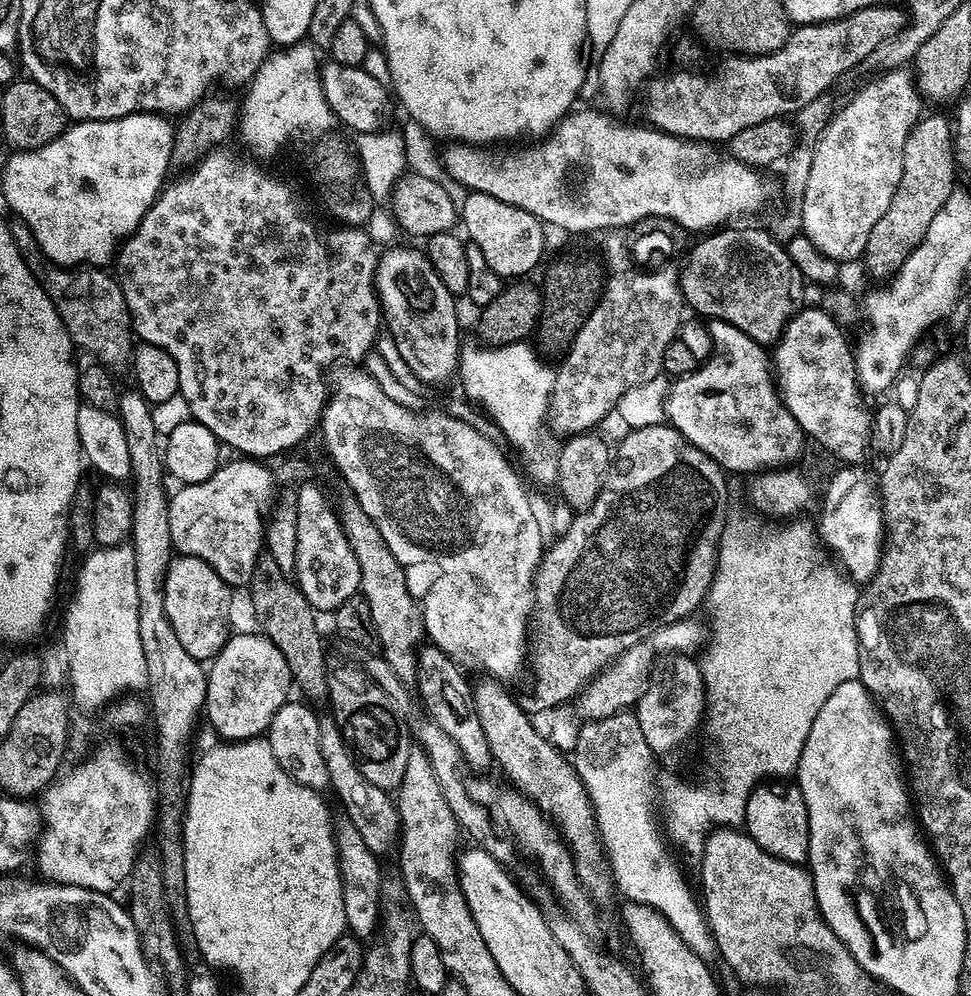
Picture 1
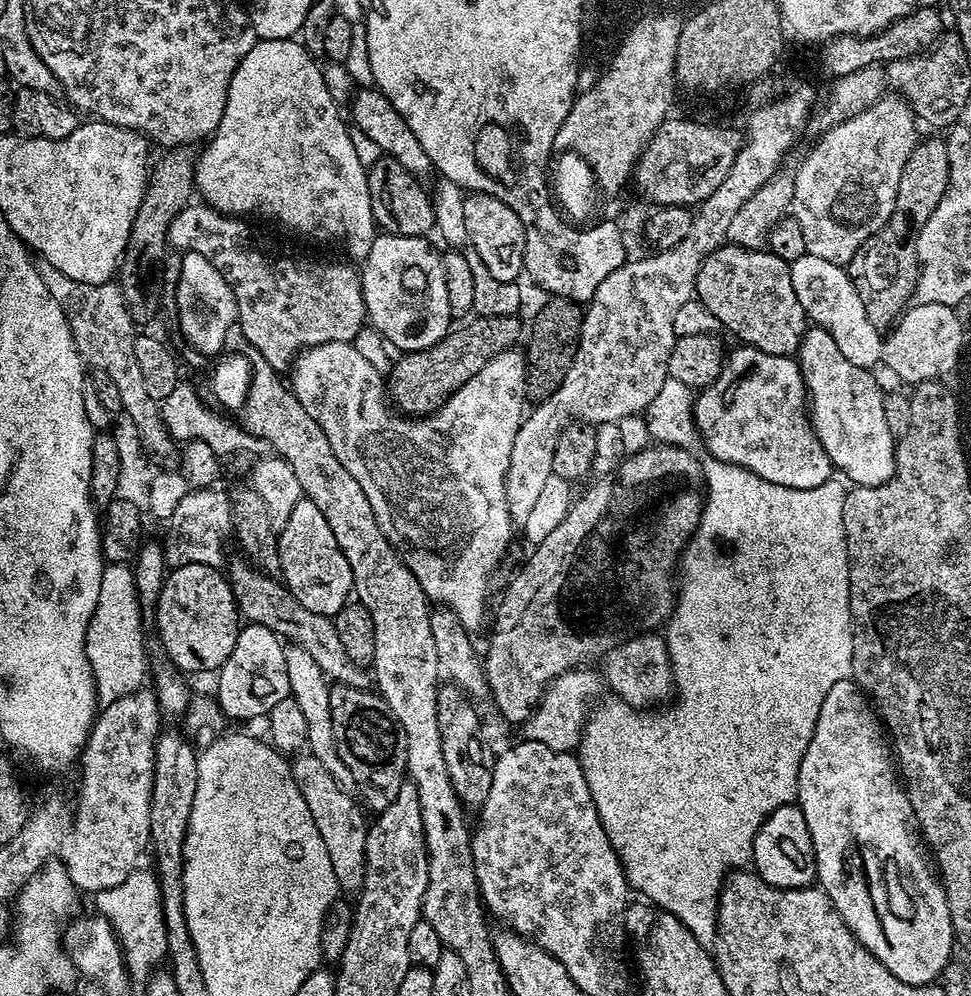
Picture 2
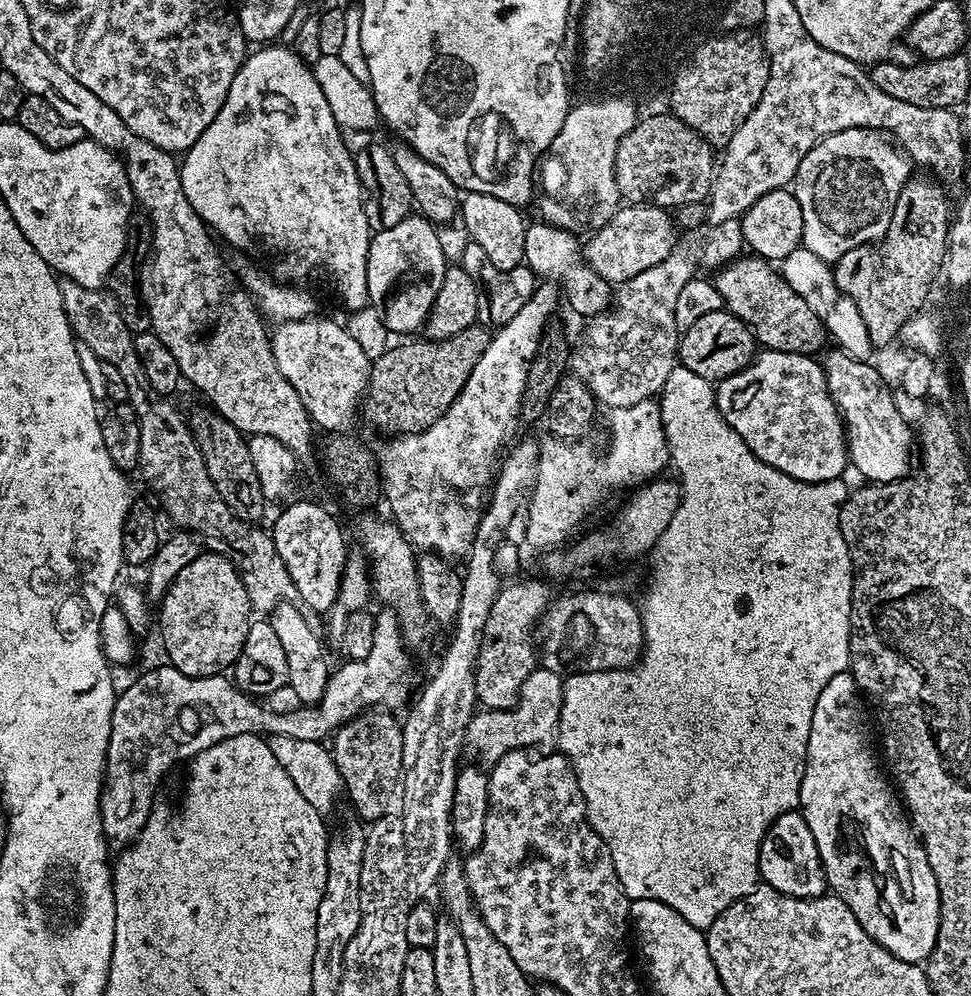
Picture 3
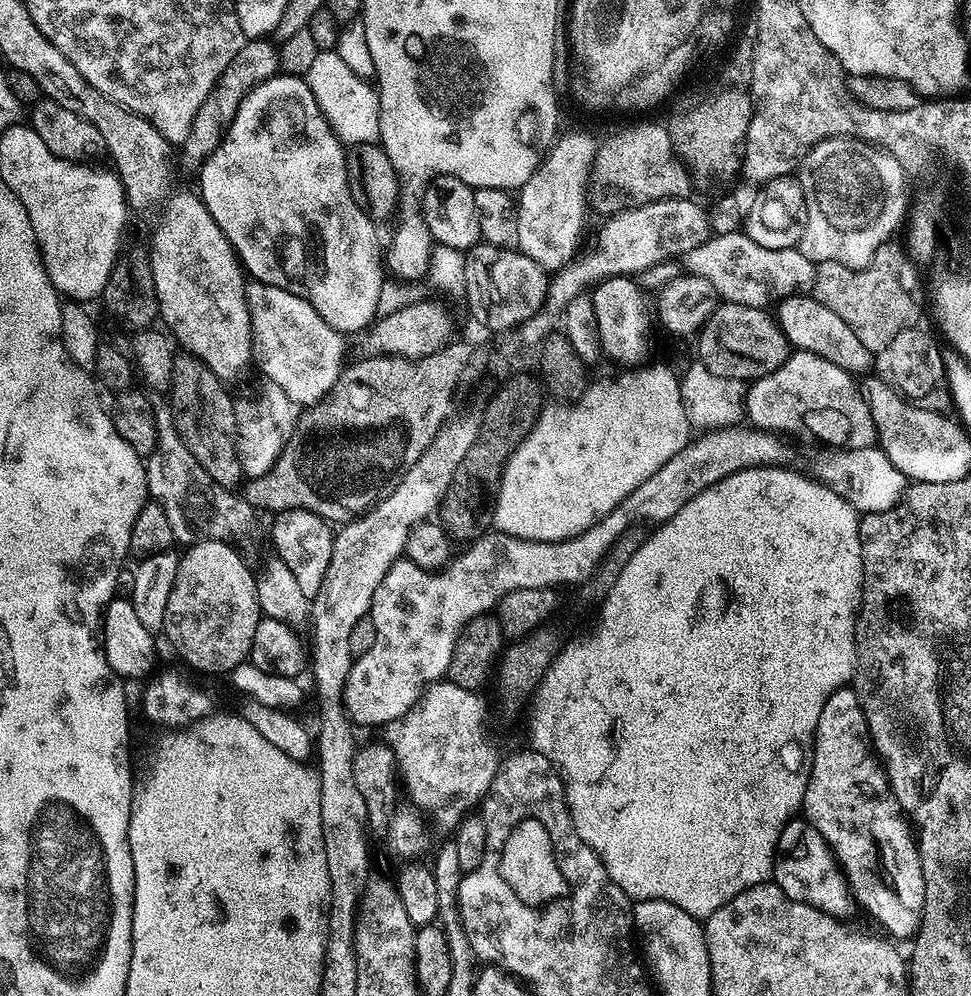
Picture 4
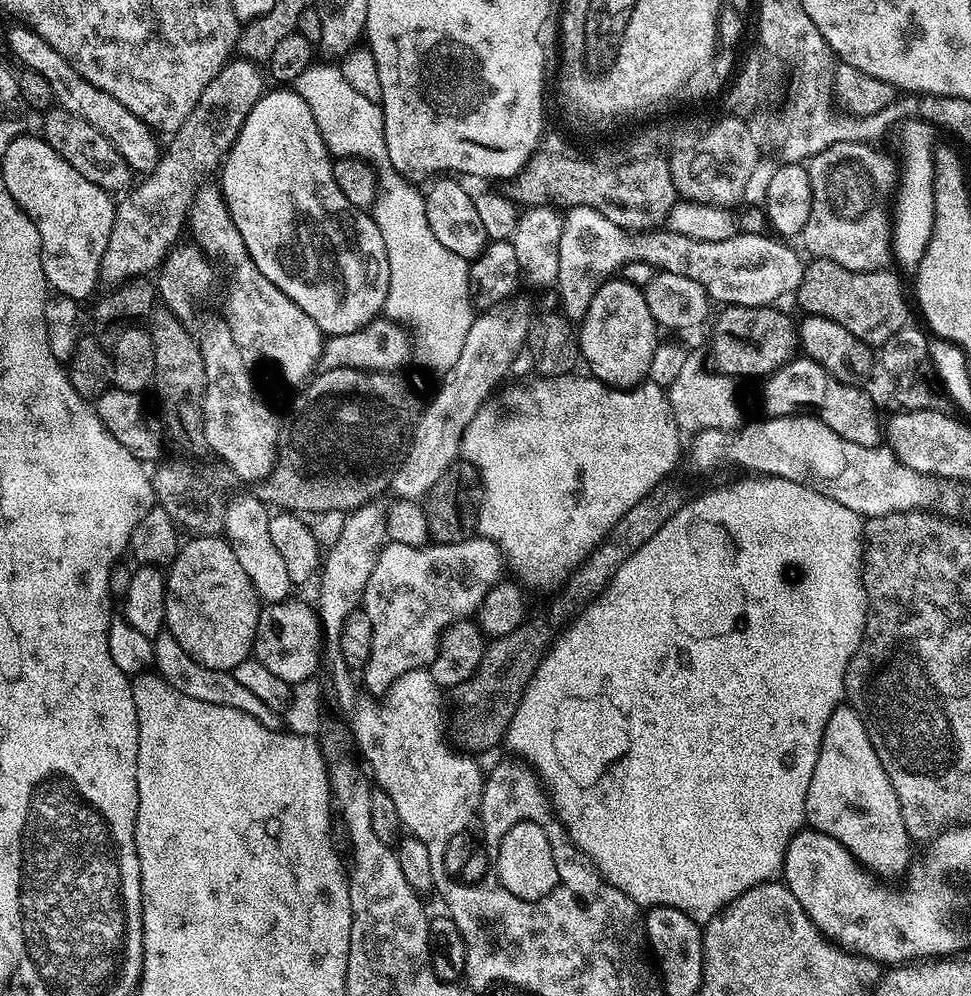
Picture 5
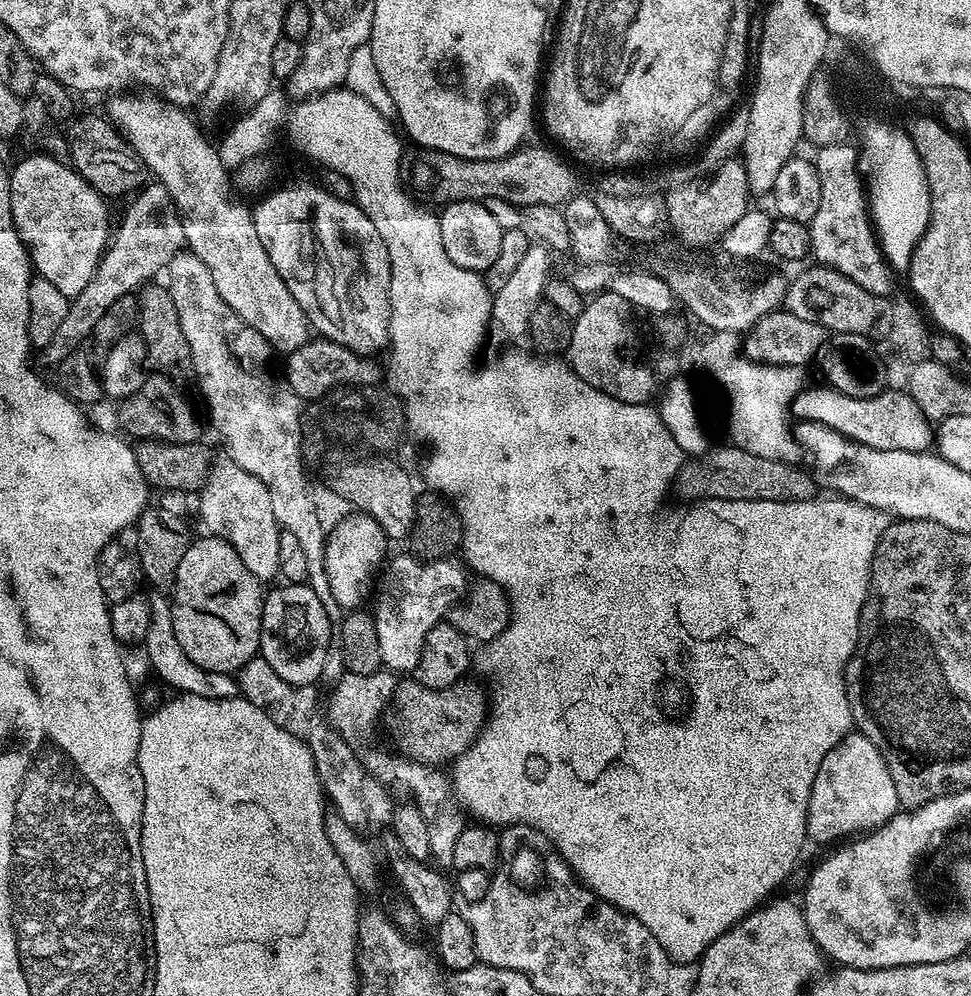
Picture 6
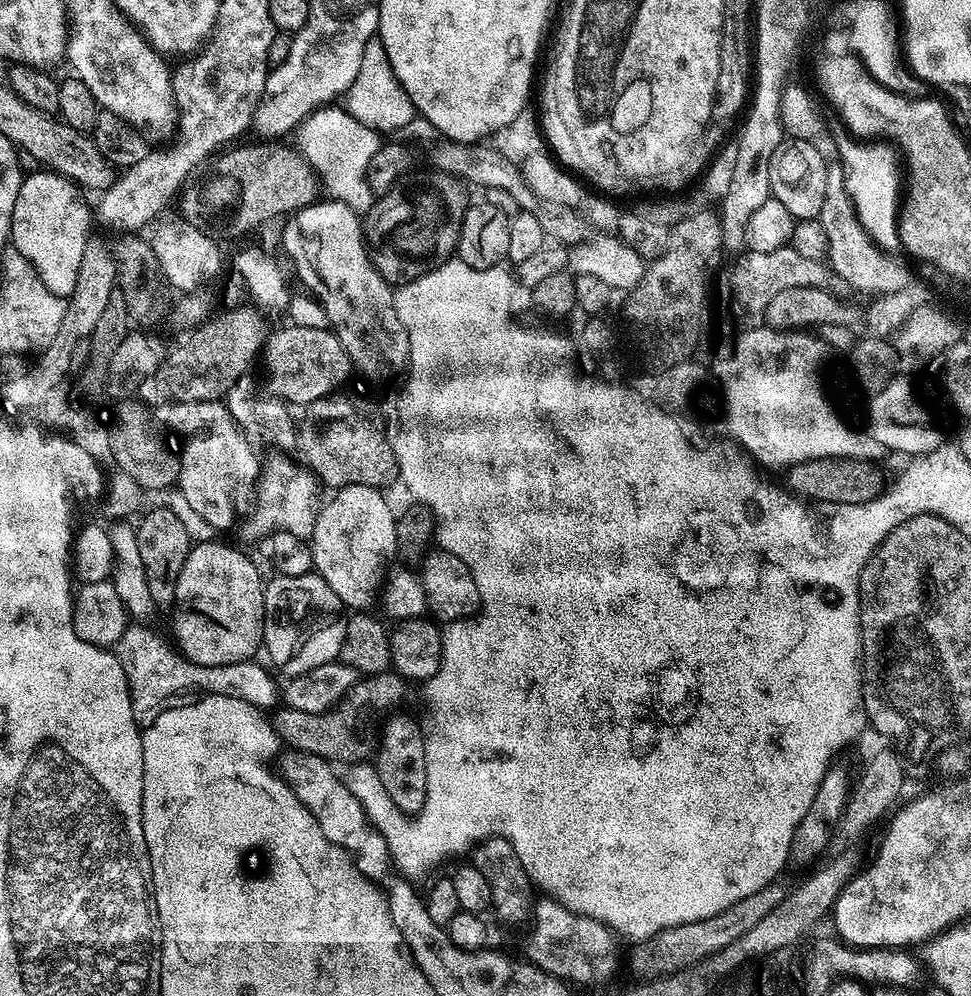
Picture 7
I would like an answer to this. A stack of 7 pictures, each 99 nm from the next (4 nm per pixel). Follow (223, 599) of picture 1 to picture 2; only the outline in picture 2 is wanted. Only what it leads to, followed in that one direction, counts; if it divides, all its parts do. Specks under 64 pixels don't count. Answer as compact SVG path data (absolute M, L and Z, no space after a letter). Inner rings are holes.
M187 563L184 568L171 569L165 577L162 594L159 595L159 602L156 604L154 626L158 628L162 646L169 656L169 663L181 673L219 671L234 650L237 634L242 627L232 585L221 569L210 564Z

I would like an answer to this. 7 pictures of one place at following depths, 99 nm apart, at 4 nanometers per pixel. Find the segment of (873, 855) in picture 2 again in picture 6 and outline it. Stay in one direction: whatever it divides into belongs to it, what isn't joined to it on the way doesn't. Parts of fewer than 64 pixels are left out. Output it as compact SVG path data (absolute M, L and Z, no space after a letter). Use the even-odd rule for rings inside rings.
M853 730L840 739L838 746L822 758L822 766L818 766L808 803L808 840L831 845L857 834L867 834L881 828L901 808L898 790L894 790L894 778L890 778L890 770L878 746Z

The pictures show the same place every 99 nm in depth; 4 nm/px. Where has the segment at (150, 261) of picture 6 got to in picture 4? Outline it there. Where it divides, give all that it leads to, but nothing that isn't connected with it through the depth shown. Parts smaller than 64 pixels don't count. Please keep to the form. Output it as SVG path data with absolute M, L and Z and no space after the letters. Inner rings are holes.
M252 38L245 41L234 56L233 61L226 66L222 76L216 83L215 90L207 95L206 102L202 104L198 114L195 115L191 124L192 139L194 144L198 144L202 152L210 153L220 144L224 130L228 122L232 121L237 108L241 104L242 98L254 85L268 80L279 73L280 56L279 47L268 38Z

